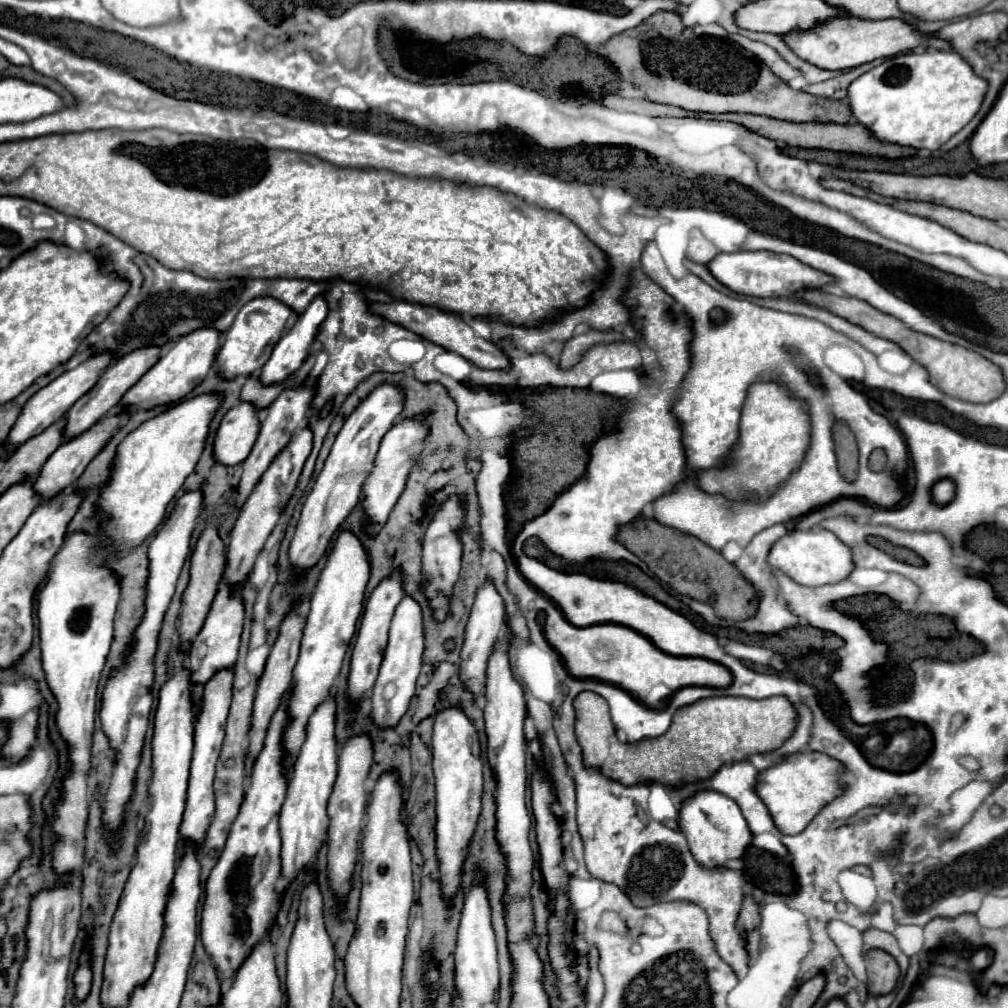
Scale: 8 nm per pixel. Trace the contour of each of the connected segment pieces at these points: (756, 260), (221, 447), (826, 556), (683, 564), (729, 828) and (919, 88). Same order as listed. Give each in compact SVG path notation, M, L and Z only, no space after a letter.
M735 251L735 253L717 253L709 263L707 263L709 273L729 287L735 293L741 295L753 295L753 297L793 297L795 291L799 289L821 289L831 281L829 275L815 271L797 259L789 255L779 255L771 251Z
M251 403L229 409L219 423L213 441L213 459L221 465L241 463L253 449L259 435L259 411Z
M827 529L791 531L791 533L783 535L781 539L777 539L777 543L773 543L769 557L767 557L767 563L773 569L779 569L785 575L789 575L789 579L793 579L795 583L801 583L801 585L807 585L807 587L837 583L837 581L845 579L853 569L851 549L847 545L843 545Z
M639 515L631 523L619 527L617 541L631 553L635 553L641 561L645 561L649 571L653 571L677 593L689 595L693 599L705 599L709 593L717 593L719 599L715 603L715 611L719 617L739 621L755 613L753 587L743 581L739 571L721 553L717 553L697 537L685 535L683 531L677 531L673 527L665 527L657 523L655 517Z
M697 791L695 795L681 801L679 809L679 829L685 835L695 859L707 867L723 867L725 859L743 857L747 845L751 843L751 831L733 799L721 795L719 791Z
M927 49L921 55L905 53L885 59L849 85L847 99L851 115L871 137L883 143L933 151L973 119L985 93L987 81L975 75L961 55L955 51Z

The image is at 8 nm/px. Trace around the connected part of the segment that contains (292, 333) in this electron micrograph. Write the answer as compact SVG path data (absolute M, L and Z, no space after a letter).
M319 295L313 299L307 311L301 317L297 317L295 325L287 331L287 335L275 345L269 361L263 365L259 373L259 381L263 385L285 383L285 379L301 367L301 363L309 355L317 329L325 321L325 317L327 317L327 303Z

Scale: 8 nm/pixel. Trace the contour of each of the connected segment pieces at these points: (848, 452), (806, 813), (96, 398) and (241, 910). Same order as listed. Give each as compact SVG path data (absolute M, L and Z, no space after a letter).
M837 421L833 425L833 443L837 455L837 467L845 481L857 479L857 441L847 423Z
M799 751L785 755L777 765L771 765L757 775L757 795L761 795L761 801L769 809L769 815L773 815L773 823L777 823L777 829L785 835L801 833L809 821L819 813L823 805L833 801L837 795L841 795L841 763L815 751Z
M145 347L145 349L137 349L133 353L123 355L119 361L111 363L101 375L99 381L65 413L65 443L69 439L75 439L77 435L81 435L81 431L87 431L89 427L93 427L93 423L97 423L103 415L107 415L113 407L117 407L117 403L121 401L121 397L153 367L153 363L157 363L159 359L159 347Z
M287 695L271 719L265 747L253 763L249 781L245 785L245 801L229 831L225 851L207 879L201 939L217 971L235 971L245 961L245 957L251 953L251 947L259 943L273 927L279 907L275 881L281 877L279 811L287 793L287 769L281 765L281 735L285 725Z

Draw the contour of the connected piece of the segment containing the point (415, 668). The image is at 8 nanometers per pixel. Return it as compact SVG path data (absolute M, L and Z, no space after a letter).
M403 597L391 621L389 643L387 643L387 649L379 667L379 675L373 687L373 697L371 697L371 719L379 729L395 727L405 715L409 701L415 693L415 681L421 669L423 649L425 649L425 637L423 637L421 607L411 597Z

